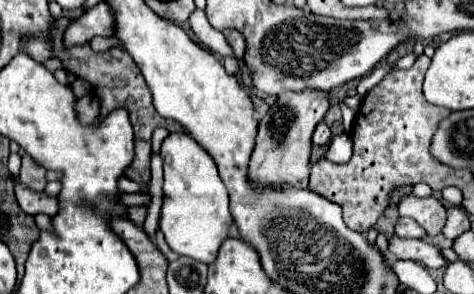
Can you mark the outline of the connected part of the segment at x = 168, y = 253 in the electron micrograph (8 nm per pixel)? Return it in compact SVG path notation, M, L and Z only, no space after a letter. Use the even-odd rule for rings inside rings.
M158 228L155 235L155 241L158 249L164 254L169 262L176 260L179 255L172 251L164 239L163 233Z

